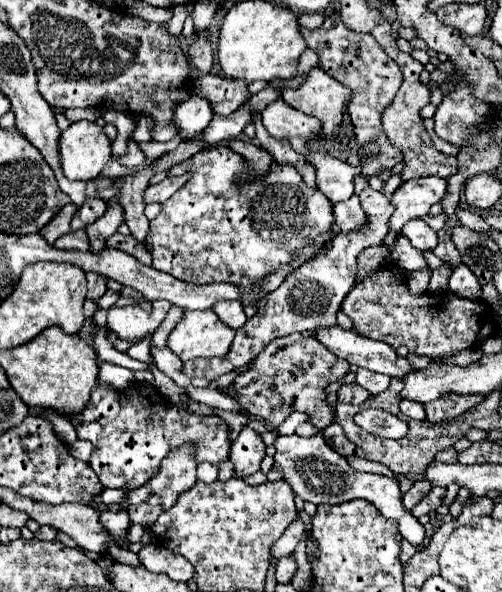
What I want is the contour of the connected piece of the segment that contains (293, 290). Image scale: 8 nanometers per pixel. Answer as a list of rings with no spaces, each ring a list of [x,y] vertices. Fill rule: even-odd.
[[[364,176],[356,178],[354,192],[360,196],[362,210],[366,212],[366,222],[348,234],[334,234],[330,248],[326,252],[318,254],[310,262],[304,262],[282,282],[282,286],[278,290],[266,294],[258,304],[256,316],[250,318],[242,328],[236,330],[234,344],[224,358],[188,360],[182,366],[184,374],[188,374],[190,378],[200,376],[200,378],[216,380],[222,374],[252,362],[262,352],[264,346],[268,346],[272,340],[276,340],[280,336],[288,336],[294,332],[312,334],[316,328],[328,328],[328,326],[336,324],[336,312],[340,310],[344,296],[350,292],[350,288],[356,282],[354,280],[356,278],[356,256],[368,246],[384,244],[384,236],[390,232],[388,220],[394,212],[390,198],[384,196],[382,192],[374,192],[368,186],[368,180],[364,180]]]

